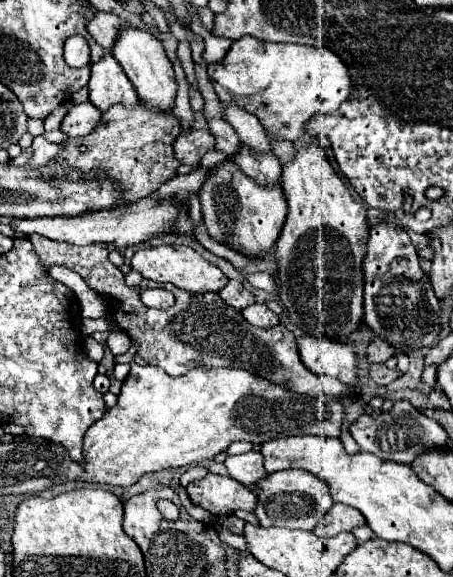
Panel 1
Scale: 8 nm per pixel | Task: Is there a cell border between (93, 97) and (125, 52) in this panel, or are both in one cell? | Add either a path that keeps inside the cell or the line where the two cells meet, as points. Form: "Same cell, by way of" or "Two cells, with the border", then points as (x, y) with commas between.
Two cells, with the border (111, 54), (122, 66), (128, 79), (132, 82), (136, 93), (139, 95), (139, 102)

